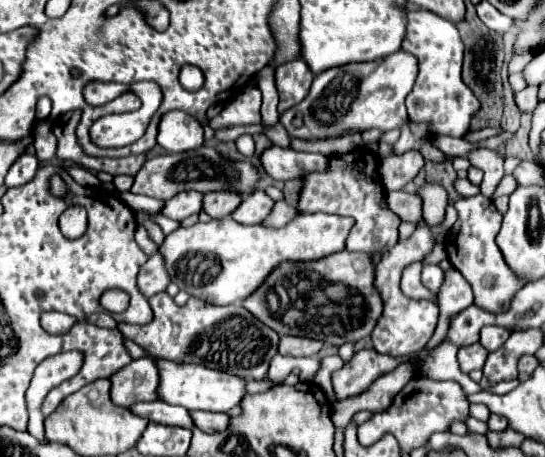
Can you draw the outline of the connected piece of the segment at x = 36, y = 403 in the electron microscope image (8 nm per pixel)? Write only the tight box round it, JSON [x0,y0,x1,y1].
[27,352,83,440]

